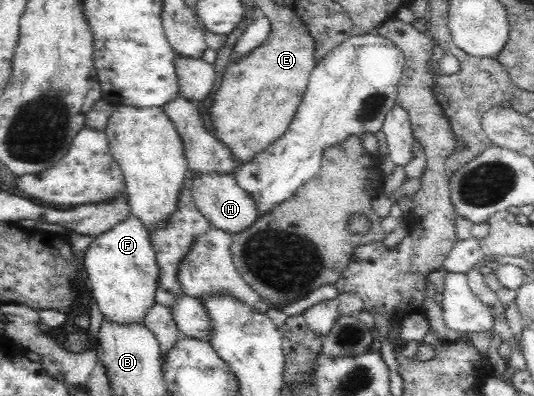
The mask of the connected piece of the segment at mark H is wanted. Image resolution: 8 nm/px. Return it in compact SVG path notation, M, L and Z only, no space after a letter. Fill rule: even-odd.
M191 171L188 172L188 178L191 183L190 189L193 204L210 226L234 235L251 226L255 219L259 217L256 216L253 201L247 193L241 190L233 174L197 173L197 171Z

